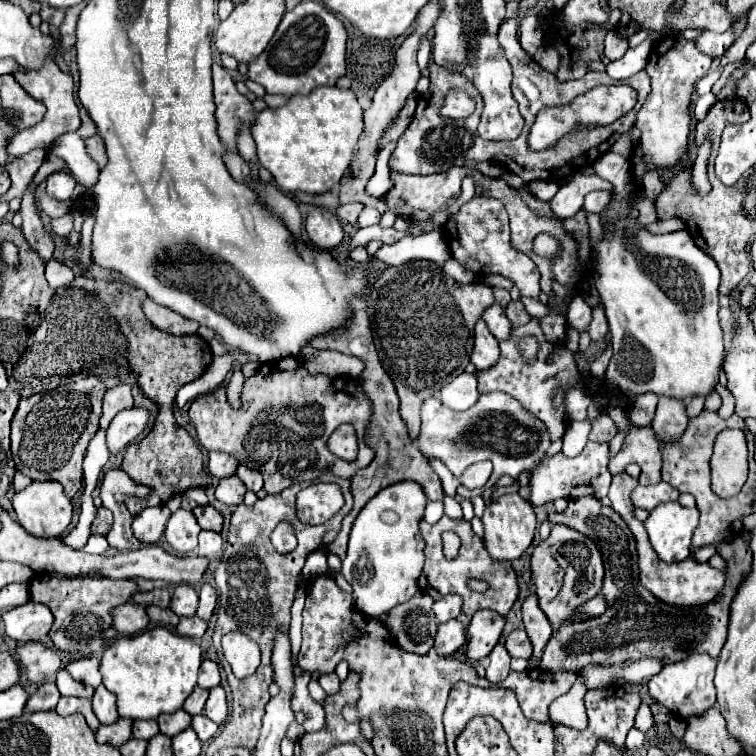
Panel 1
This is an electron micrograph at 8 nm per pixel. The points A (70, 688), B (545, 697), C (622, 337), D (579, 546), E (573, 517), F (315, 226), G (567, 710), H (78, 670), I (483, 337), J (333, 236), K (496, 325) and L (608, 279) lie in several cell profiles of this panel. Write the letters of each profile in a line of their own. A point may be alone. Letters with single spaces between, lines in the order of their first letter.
A
B
C L
D
E
F J
G
H
I
K

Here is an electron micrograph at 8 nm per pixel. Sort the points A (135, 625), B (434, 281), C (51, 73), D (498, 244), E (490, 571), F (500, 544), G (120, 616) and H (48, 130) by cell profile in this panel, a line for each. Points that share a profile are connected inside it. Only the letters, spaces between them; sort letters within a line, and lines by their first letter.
A G
B
C H
D
E
F

